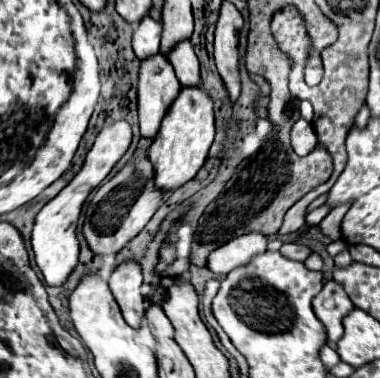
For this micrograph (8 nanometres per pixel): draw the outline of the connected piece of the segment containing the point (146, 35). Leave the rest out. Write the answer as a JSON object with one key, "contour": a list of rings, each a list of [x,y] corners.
{"contour":[[[144,17],[134,29],[134,37],[132,37],[132,47],[136,57],[144,61],[148,57],[158,55],[160,35],[162,35],[162,25],[156,23],[152,17]]]}

